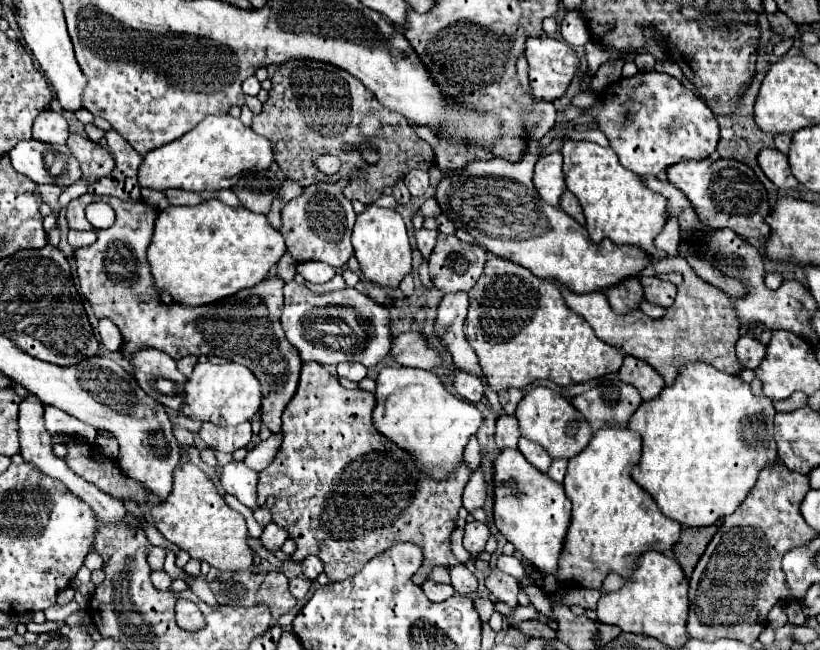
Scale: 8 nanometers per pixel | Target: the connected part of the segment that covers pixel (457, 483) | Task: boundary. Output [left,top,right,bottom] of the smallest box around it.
[258,363,470,585]

